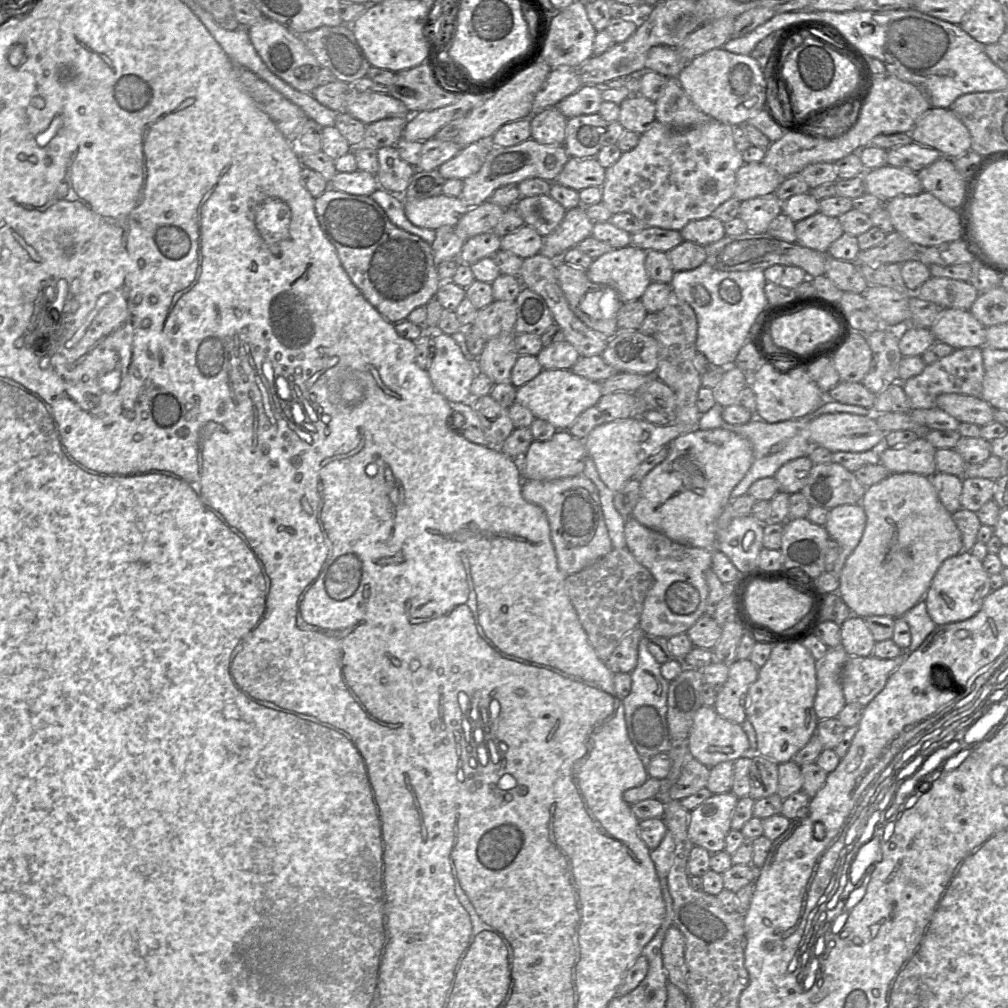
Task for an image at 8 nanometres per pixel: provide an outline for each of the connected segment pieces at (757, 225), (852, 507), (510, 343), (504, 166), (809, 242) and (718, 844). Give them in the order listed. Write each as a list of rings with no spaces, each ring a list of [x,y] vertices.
[[[768,194],[742,201],[738,217],[745,222],[748,231],[762,233],[767,232],[770,222],[782,212],[783,202],[775,194]]]
[[[860,503],[840,505],[828,512],[824,528],[840,546],[840,553],[832,570],[838,580],[846,559],[861,540],[865,525],[866,514]]]
[[[501,335],[488,340],[475,360],[477,372],[487,375],[495,384],[511,382],[512,368],[520,356],[515,335]]]
[[[530,138],[520,144],[508,147],[494,147],[480,170],[463,179],[463,189],[459,198],[468,208],[486,201],[500,187],[519,184],[528,178],[542,178],[555,182],[570,156],[564,145],[541,144]]]
[[[820,211],[795,223],[797,243],[827,252],[830,245],[844,233],[838,217],[827,216]]]
[[[731,791],[712,794],[689,811],[688,837],[691,842],[711,854],[723,851],[738,799]]]

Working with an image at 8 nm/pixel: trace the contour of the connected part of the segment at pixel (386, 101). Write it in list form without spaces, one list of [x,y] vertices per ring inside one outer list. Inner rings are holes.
[[[352,91],[344,112],[366,125],[384,118],[409,118],[411,115],[402,101],[389,94],[357,91]]]

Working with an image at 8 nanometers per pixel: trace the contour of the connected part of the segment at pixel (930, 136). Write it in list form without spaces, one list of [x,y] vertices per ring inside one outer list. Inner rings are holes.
[[[931,107],[910,132],[913,142],[930,146],[955,159],[971,150],[971,135],[950,108]]]

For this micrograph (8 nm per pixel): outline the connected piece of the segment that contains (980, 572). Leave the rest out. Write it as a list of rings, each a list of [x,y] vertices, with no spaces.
[[[962,551],[942,563],[924,600],[928,614],[939,626],[973,617],[981,609],[984,600],[991,592],[990,575],[984,569],[982,561],[970,552]]]

